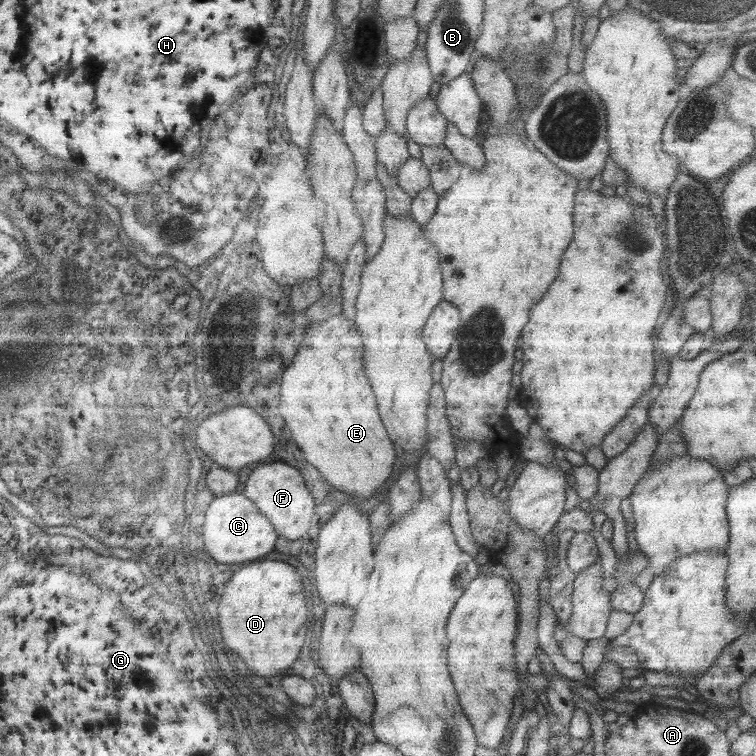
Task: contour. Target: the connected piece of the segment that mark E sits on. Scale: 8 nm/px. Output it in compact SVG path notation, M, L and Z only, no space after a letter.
M341 313L308 325L298 343L295 356L279 380L279 416L289 428L289 436L299 446L303 458L337 490L359 498L371 496L389 476L395 458L391 442L379 422L373 394L363 371L363 346L355 323Z

